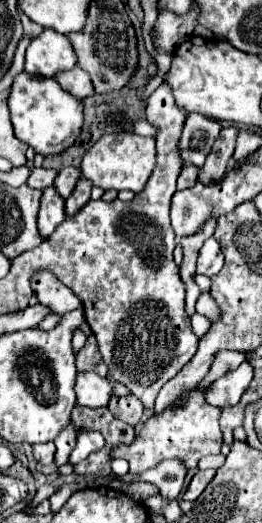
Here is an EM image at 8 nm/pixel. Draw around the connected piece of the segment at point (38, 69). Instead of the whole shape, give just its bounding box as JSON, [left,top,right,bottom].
[25,30,77,78]

